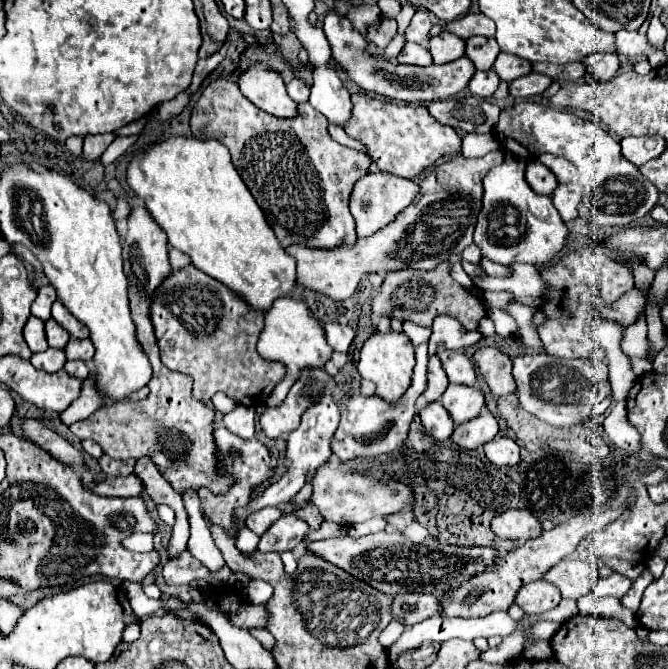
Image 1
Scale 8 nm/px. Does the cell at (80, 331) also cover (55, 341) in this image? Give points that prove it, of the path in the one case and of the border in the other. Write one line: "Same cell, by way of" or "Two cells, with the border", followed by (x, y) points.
Two cells, with the border (52, 317), (63, 328), (65, 328), (65, 330), (67, 330), (67, 332), (69, 332), (69, 334), (72, 337)

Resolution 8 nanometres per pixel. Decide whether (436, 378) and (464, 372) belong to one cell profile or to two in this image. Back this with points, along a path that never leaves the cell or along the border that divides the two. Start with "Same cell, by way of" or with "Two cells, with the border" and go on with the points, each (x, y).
Two cells, with the border (439, 355), (441, 359), (441, 364), (443, 365), (445, 372), (447, 373), (450, 383)

